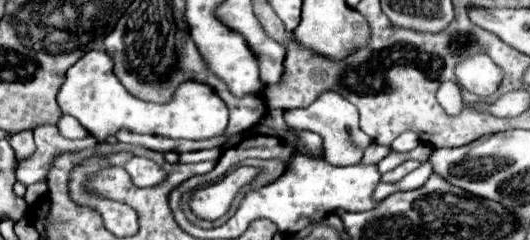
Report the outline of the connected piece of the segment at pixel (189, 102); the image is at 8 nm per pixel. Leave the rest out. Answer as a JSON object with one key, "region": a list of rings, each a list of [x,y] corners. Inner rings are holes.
{"region":[[[104,50],[86,52],[66,70],[64,84],[56,100],[64,114],[74,116],[100,142],[114,136],[122,128],[136,134],[154,134],[176,140],[208,140],[214,136],[224,136],[228,124],[226,104],[222,98],[212,94],[210,86],[194,80],[182,82],[168,104],[136,104],[136,98],[130,96],[130,92],[126,92],[114,76],[114,62]]]}

